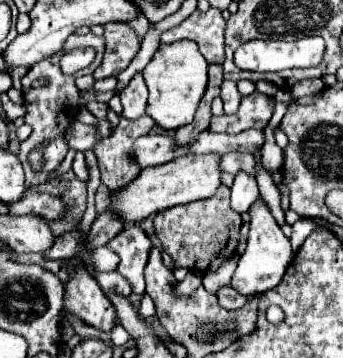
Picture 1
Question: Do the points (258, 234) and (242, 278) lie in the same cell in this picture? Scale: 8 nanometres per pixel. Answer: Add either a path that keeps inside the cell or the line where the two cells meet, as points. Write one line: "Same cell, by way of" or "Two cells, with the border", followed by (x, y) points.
Same cell, by way of (254, 236)

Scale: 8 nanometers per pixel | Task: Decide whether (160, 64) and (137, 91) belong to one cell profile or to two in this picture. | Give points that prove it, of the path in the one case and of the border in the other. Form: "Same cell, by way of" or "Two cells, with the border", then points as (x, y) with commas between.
Two cells, with the border (142, 72), (145, 80), (145, 85), (147, 85), (148, 89), (148, 105), (146, 108), (146, 114)

